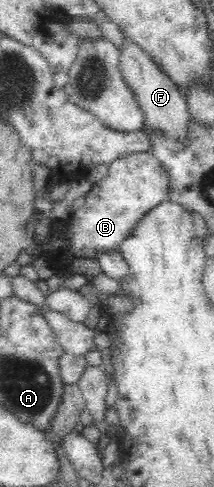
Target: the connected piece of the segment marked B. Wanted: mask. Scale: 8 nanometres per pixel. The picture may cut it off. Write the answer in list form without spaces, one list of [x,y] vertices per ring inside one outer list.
[[[149,150],[115,158],[108,166],[106,176],[92,184],[85,194],[84,204],[76,210],[72,209],[66,219],[56,218],[48,236],[35,250],[60,275],[66,276],[78,258],[100,259],[120,251],[121,245],[134,237],[146,214],[169,200],[168,171]]]

